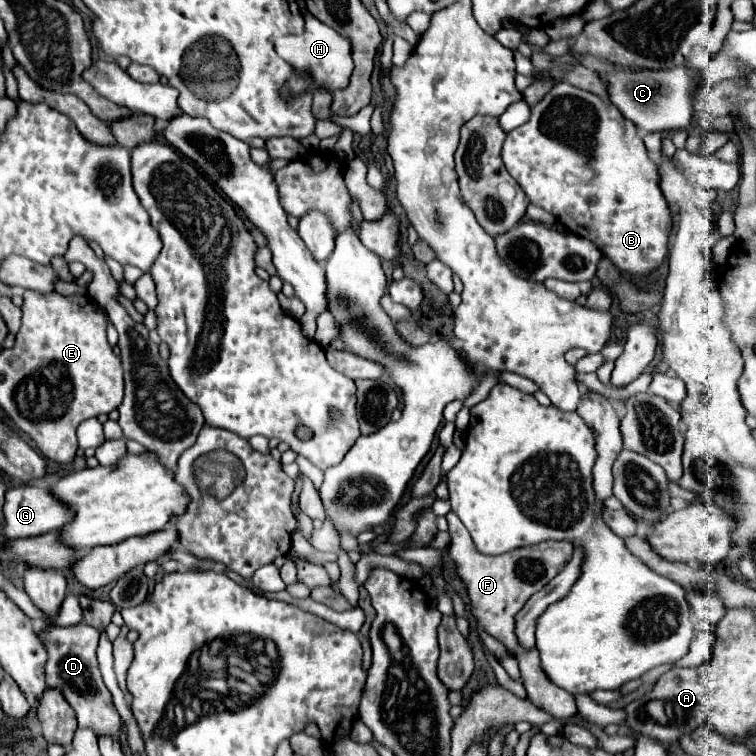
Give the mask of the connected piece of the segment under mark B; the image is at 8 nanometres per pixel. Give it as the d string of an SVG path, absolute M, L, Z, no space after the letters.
M567 82L555 84L543 100L531 108L529 122L507 134L503 162L531 204L553 214L573 234L595 242L619 272L631 278L647 276L667 258L673 214L659 186L659 166L647 156L647 148L635 124L609 100Z

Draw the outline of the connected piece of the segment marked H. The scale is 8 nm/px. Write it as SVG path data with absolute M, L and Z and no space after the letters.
M309 12L305 14L305 34L301 36L287 36L283 38L283 44L289 48L289 56L285 58L291 66L295 66L297 70L309 70L311 78L309 82L299 82L299 80L291 80L289 86L293 92L301 92L305 88L315 90L317 86L327 86L331 92L345 88L353 70L353 60L351 60L351 44L341 38L339 34L335 34L335 30L331 30L329 26L325 26L323 22L319 22L315 16L311 16Z

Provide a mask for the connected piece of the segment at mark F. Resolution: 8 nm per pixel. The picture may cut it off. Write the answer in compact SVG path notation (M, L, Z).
M449 512L447 522L453 542L447 548L447 556L455 562L457 576L463 580L467 588L467 598L471 600L471 612L475 616L477 626L483 628L489 636L503 642L511 650L511 654L517 654L519 646L515 644L515 614L535 592L539 592L549 580L553 580L565 568L565 564L571 560L573 546L569 542L547 540L535 546L515 548L505 554L485 556L475 550L475 544L467 534L467 528L457 518L457 514Z

